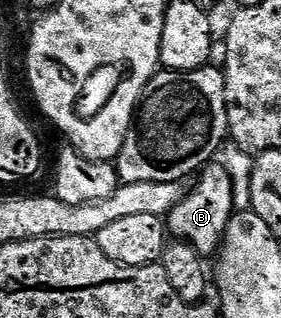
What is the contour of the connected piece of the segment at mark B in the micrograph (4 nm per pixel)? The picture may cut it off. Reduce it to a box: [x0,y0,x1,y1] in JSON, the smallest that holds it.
[166,163,236,254]

